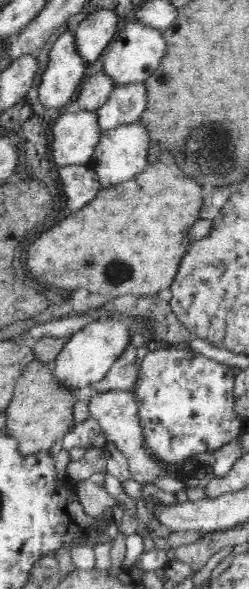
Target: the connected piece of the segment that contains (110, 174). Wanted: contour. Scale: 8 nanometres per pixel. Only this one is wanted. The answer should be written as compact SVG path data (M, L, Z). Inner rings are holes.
M140 122L124 124L103 131L100 144L97 146L96 153L93 154L90 163L93 169L97 171L97 177L99 177L103 188L108 187L110 184L133 180L135 176L141 174L151 164L149 162L150 147L149 129L141 125Z

